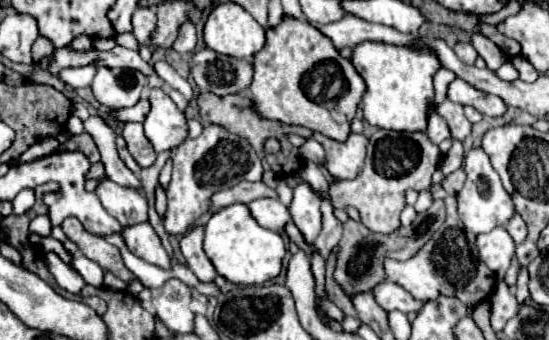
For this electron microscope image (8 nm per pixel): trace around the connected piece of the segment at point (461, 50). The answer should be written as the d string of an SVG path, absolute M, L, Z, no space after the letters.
M458 42L456 46L454 46L454 52L456 52L456 56L464 62L464 64L474 64L474 60L476 60L476 50L474 50L474 46L472 44L466 44L466 42Z

